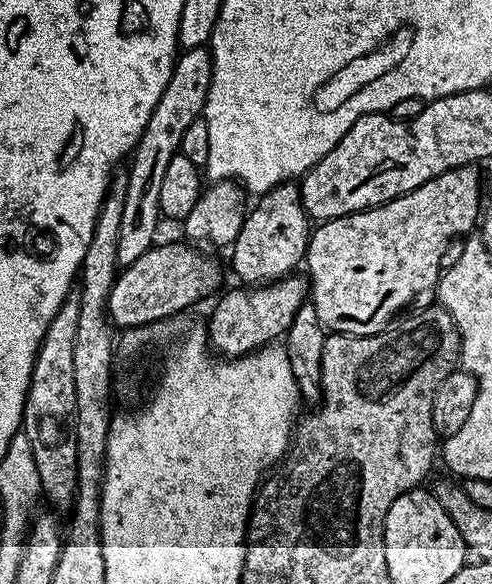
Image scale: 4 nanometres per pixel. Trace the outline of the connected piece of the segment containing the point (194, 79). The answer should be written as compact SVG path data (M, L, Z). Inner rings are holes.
M199 46L193 50L184 50L172 67L170 84L162 92L162 100L154 108L146 128L130 155L132 167L126 170L128 187L126 204L122 204L122 229L118 231L118 260L121 267L134 264L157 241L156 229L162 223L158 195L162 188L162 176L166 173L170 160L180 152L182 136L189 124L204 113L204 105L212 83L212 52L208 46Z

